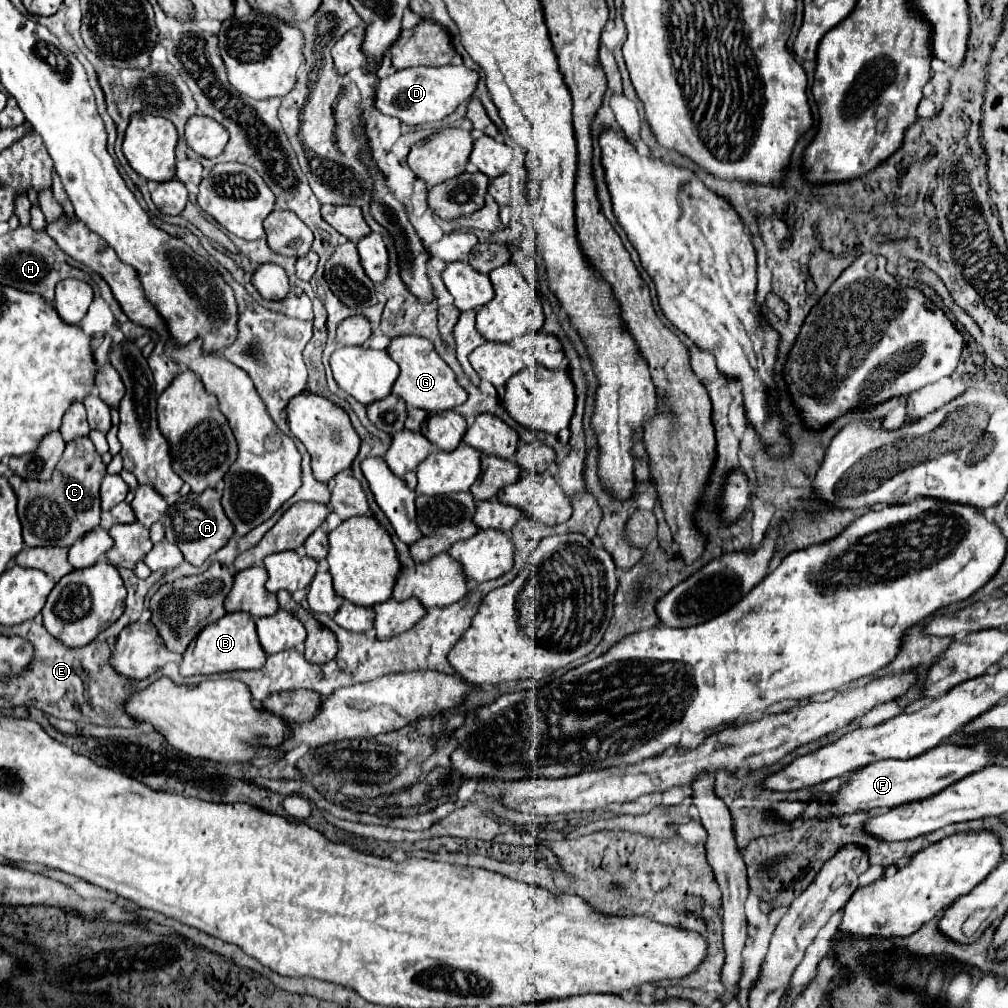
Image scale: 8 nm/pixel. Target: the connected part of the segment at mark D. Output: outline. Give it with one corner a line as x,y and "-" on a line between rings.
442,65
442,67
408,67
396,71
378,81
376,109
384,115
396,117
406,125
434,123
450,115
460,103
464,103
478,83
478,73
466,65

